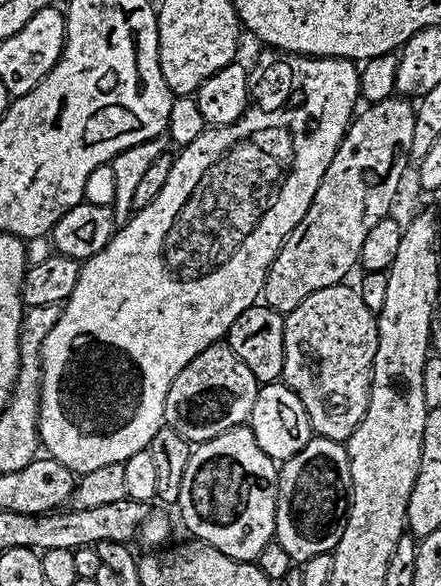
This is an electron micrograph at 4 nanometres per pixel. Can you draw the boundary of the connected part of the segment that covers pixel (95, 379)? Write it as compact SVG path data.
M280 56L277 62L268 62L265 66L254 69L248 75L248 93L250 105L240 119L229 126L218 126L205 129L203 134L195 138L191 144L179 151L180 155L172 162L160 191L153 196L152 202L137 209L127 219L124 227L117 229L112 239L93 258L81 265L78 284L74 284L74 292L68 301L63 303L58 324L50 328L50 336L42 344L42 376L40 377L40 444L51 457L57 458L68 469L83 476L96 468L106 465L124 463L134 452L146 450L150 440L154 440L154 432L165 425L164 405L166 392L170 392L170 384L174 384L174 376L182 372L186 364L200 350L217 341L232 319L258 298L258 288L263 287L270 264L276 259L284 237L293 230L306 216L306 208L314 200L314 192L318 192L318 184L330 168L334 160L334 152L342 144L348 125L353 120L357 109L356 100L361 97L360 70L357 63L346 58L313 58L311 56Z

